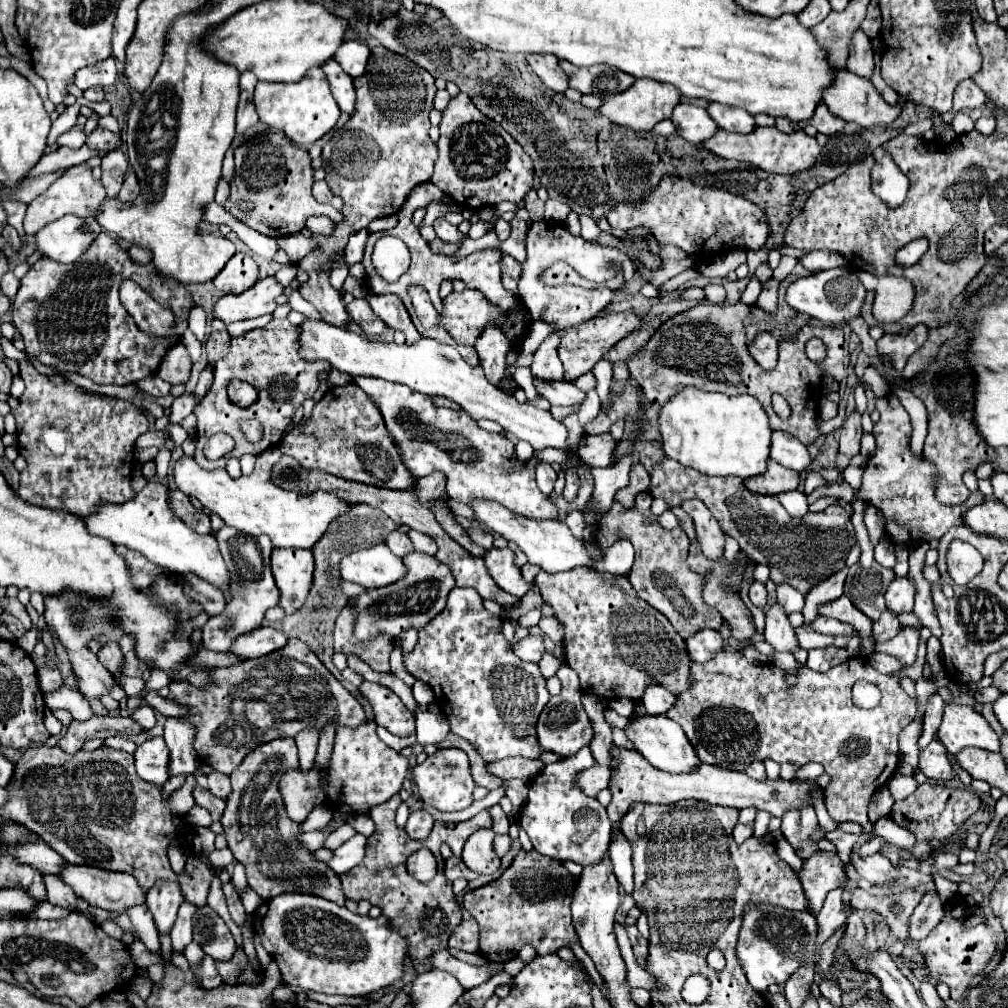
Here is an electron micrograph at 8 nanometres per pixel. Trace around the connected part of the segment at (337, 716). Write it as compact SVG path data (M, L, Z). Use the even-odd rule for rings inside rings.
M290 639L282 651L234 667L214 669L210 675L214 683L204 691L188 687L188 683L170 683L168 699L188 705L188 717L182 719L196 727L194 749L200 761L226 775L230 775L254 747L266 741L294 737L314 723L322 729L326 721L334 721L336 727L342 723L358 727L358 723L366 721L364 709L352 693L340 685L300 639Z

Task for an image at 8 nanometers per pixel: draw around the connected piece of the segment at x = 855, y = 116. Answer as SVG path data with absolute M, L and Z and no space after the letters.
M846 69L844 71L836 71L836 81L832 83L832 87L826 89L826 95L824 95L824 103L828 105L828 109L842 117L844 121L854 121L858 123L860 127L874 127L874 125L890 125L894 123L900 113L902 113L902 107L900 105L890 105L886 103L886 99L882 97L882 93L866 79L854 75L854 73L848 73Z

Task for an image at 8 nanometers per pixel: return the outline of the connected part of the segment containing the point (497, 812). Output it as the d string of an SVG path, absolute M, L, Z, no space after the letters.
M494 805L494 807L488 809L488 813L490 813L490 817L492 817L492 829L494 829L496 833L508 833L510 819L508 819L508 815L502 811L502 807L500 807L500 805Z

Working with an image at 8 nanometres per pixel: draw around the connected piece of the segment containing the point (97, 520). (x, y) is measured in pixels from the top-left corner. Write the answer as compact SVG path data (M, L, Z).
M150 479L142 491L134 499L130 499L124 505L112 505L106 503L100 507L98 513L84 517L90 533L98 537L110 539L114 545L126 545L128 549L134 549L142 553L146 559L152 563L158 563L160 567L166 567L172 573L186 573L192 571L198 577L210 581L218 589L228 587L230 577L224 565L224 559L218 551L218 543L214 535L200 535L186 527L170 509L168 505L170 499L170 489L156 481Z

